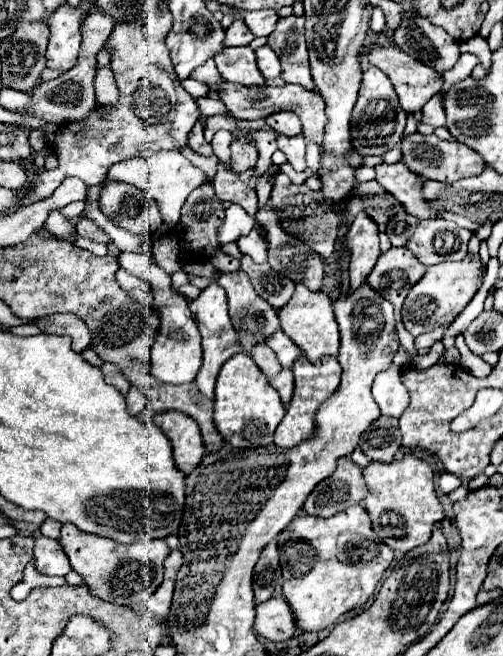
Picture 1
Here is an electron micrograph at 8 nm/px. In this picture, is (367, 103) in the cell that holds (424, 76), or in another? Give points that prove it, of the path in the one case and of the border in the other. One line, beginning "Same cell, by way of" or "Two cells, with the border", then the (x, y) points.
Two cells, with the border (368, 50), (370, 52), (369, 61), (375, 67), (384, 71), (385, 75), (389, 77), (401, 107), (408, 113)

